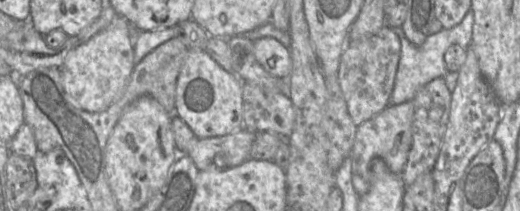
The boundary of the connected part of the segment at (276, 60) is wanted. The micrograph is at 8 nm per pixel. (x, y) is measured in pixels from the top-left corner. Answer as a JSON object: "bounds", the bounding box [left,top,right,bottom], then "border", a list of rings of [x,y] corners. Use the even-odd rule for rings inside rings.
{"bounds":[254,37,292,80],"border":[[[263,37],[254,42],[254,54],[269,74],[287,80],[292,71],[290,51],[277,39]]]}

